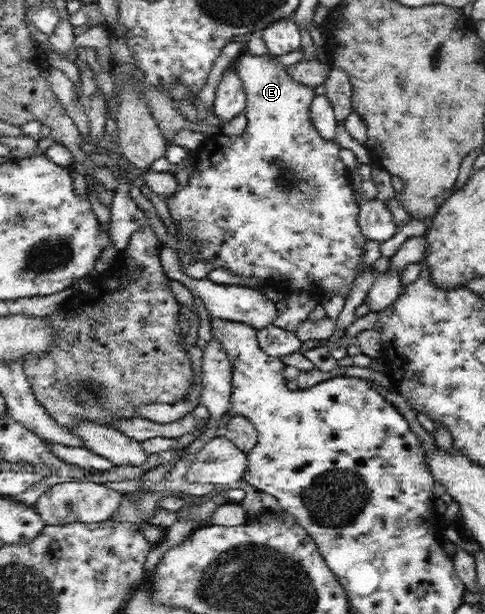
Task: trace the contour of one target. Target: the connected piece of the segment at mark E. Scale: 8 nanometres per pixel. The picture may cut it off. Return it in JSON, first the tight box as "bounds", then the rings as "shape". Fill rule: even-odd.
{"bounds":[168,48,368,292],"shape":[[[246,48],[241,53],[239,58],[236,58],[232,63],[232,68],[241,80],[247,95],[247,108],[245,110],[248,118],[248,125],[245,133],[239,139],[224,138],[224,144],[220,148],[213,151],[210,161],[212,163],[213,172],[201,170],[199,178],[191,178],[191,184],[187,188],[179,190],[177,194],[168,202],[172,222],[180,226],[179,233],[182,239],[179,238],[185,245],[190,247],[193,252],[198,252],[198,258],[211,258],[215,263],[216,268],[227,268],[229,271],[241,275],[243,277],[256,276],[259,279],[279,279],[288,280],[290,285],[290,292],[305,289],[309,292],[315,292],[315,288],[319,286],[323,292],[327,290],[340,289],[342,292],[348,292],[352,281],[356,278],[355,266],[359,264],[361,258],[361,250],[363,244],[368,240],[363,237],[361,229],[359,228],[358,216],[360,213],[360,204],[356,198],[356,190],[352,184],[348,169],[341,158],[342,148],[333,139],[325,139],[321,137],[321,133],[317,131],[312,119],[312,104],[317,98],[315,86],[301,83],[291,75],[289,68],[281,63],[282,58],[277,58],[271,55],[270,52],[266,54],[253,54],[250,49]],[[187,237],[194,237],[197,243],[190,243]]]}

